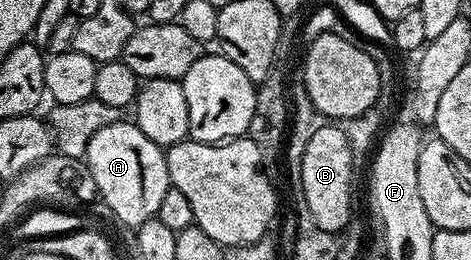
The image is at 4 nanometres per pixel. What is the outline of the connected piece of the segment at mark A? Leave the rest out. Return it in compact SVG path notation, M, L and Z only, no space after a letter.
M121 122L102 126L102 130L98 130L98 134L94 134L94 138L90 138L86 163L90 174L94 174L99 199L101 201L104 199L105 206L122 223L129 224L129 229L135 230L140 225L145 224L147 220L155 217L158 206L162 206L162 198L166 198L170 187L168 157L165 149L160 148L154 142L150 142L150 138L146 138L146 134L142 134L142 130L138 130L135 123Z

